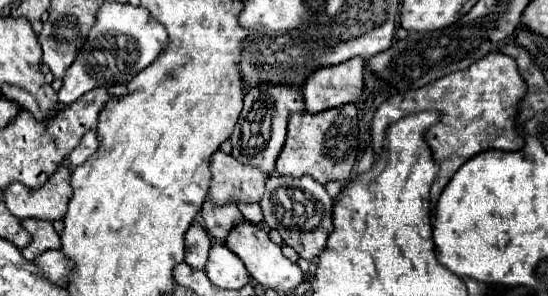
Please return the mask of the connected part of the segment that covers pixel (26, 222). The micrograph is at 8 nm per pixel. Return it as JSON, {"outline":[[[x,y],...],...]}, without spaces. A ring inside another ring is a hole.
{"outline":[[[23,219],[21,225],[31,233],[31,243],[21,249],[23,257],[27,261],[35,261],[37,255],[49,251],[49,249],[59,249],[61,241],[57,231],[53,229],[51,221],[43,221],[43,219]]]}

